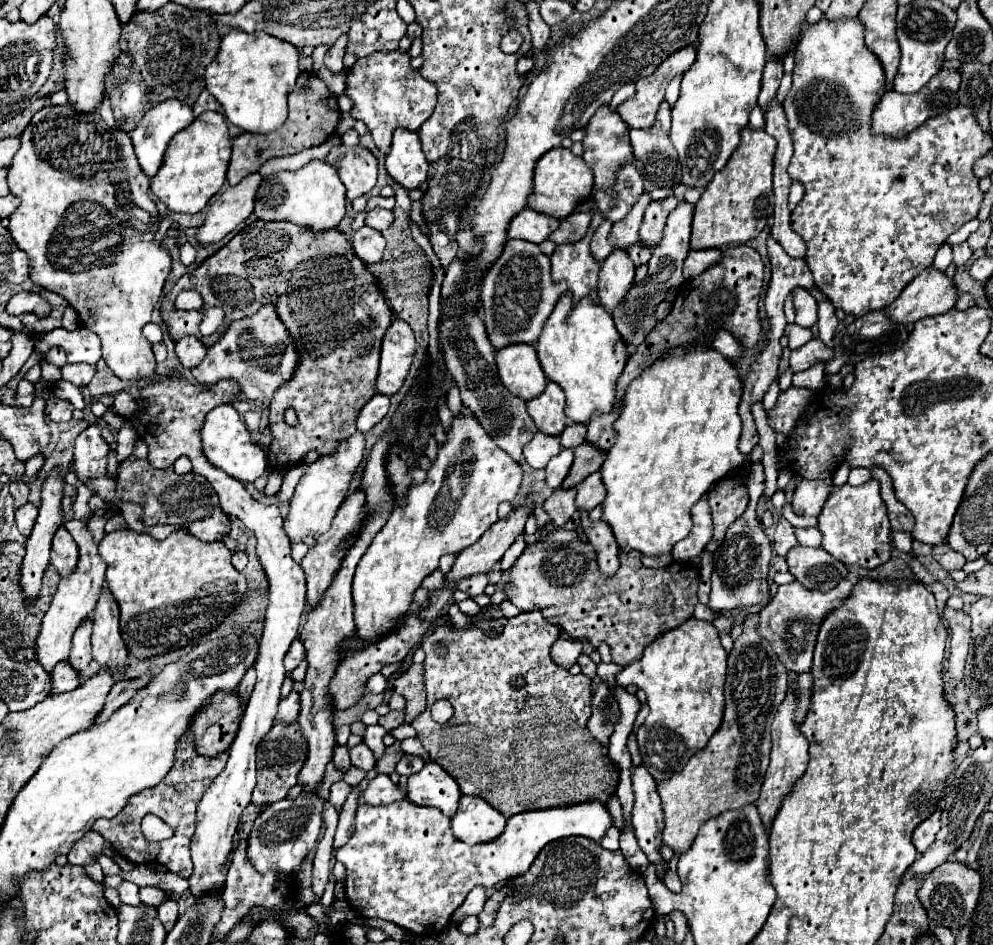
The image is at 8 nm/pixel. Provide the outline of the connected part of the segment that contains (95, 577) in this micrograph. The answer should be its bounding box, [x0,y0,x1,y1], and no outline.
[35,521,105,671]

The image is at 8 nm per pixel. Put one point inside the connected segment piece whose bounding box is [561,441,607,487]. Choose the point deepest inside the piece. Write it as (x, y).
(588, 458)

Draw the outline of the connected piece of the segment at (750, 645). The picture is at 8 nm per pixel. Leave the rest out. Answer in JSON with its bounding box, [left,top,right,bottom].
[657,617,787,855]

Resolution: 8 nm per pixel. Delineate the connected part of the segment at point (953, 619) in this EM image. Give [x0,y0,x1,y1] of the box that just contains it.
[943,609,971,681]

